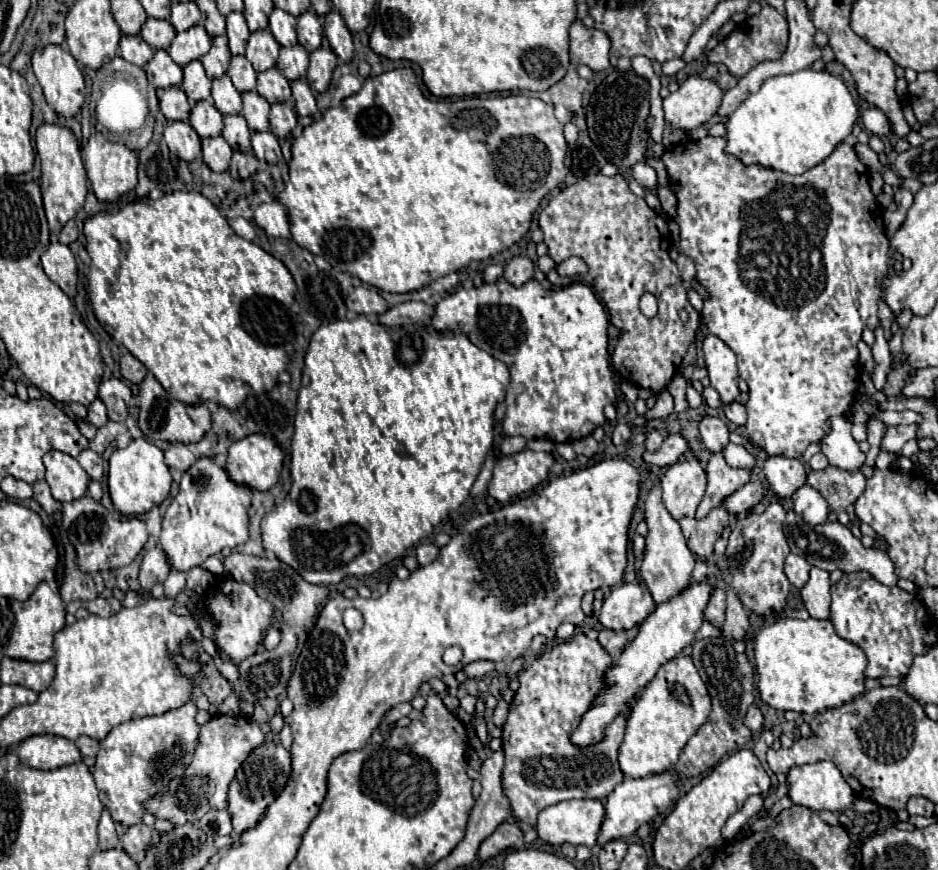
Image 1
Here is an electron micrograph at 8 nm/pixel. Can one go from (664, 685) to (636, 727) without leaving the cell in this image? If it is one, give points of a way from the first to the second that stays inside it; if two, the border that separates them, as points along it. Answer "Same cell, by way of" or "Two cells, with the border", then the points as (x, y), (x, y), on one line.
Same cell, by way of (649, 700)

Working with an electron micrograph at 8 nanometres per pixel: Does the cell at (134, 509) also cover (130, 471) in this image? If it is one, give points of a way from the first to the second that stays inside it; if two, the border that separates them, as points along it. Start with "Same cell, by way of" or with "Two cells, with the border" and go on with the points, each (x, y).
Same cell, by way of (138, 504), (143, 483)

